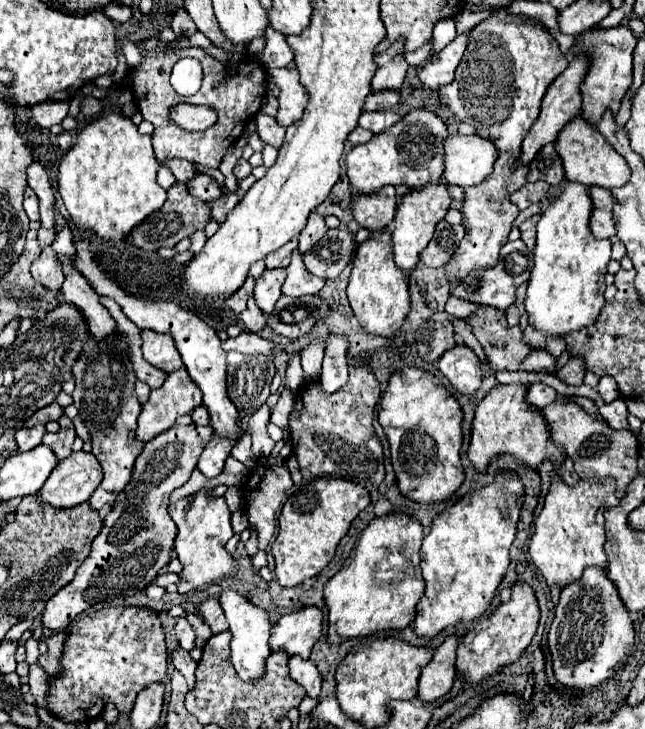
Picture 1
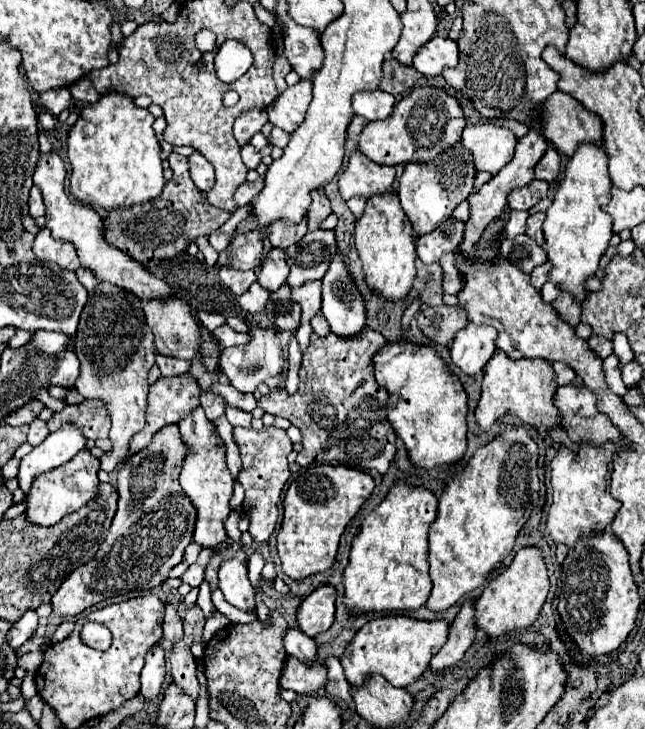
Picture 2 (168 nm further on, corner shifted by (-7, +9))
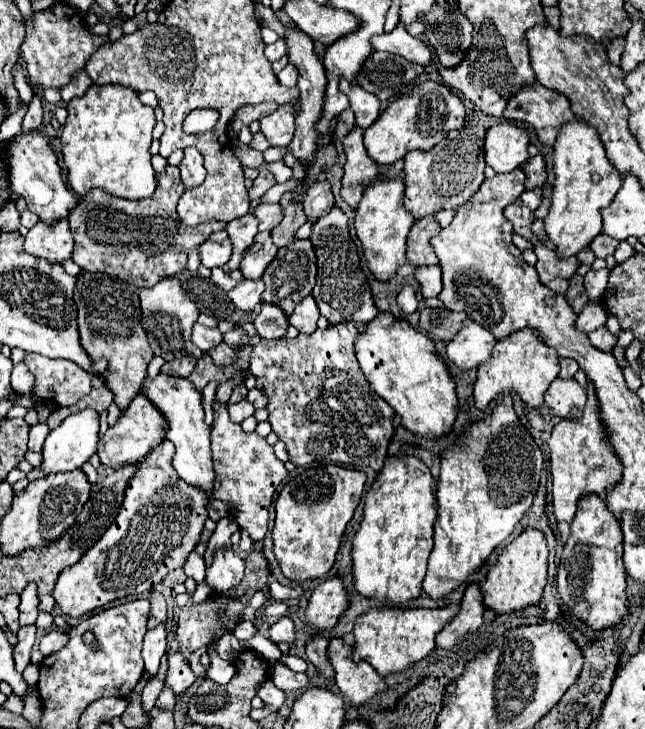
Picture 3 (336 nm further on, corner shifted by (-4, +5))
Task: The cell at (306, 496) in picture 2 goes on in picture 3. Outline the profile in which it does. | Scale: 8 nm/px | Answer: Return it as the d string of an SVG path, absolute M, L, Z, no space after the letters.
M306 465L296 467L288 477L292 479L284 485L276 501L272 529L274 555L290 581L304 583L322 579L332 569L344 529L360 503L366 473L340 465L322 465L322 469L320 465Z

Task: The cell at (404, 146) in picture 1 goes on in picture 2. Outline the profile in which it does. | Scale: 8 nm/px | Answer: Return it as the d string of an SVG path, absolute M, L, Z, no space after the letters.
M421 87L403 97L391 117L365 125L359 135L359 151L379 165L429 163L459 141L463 127L465 117L455 97L437 87Z

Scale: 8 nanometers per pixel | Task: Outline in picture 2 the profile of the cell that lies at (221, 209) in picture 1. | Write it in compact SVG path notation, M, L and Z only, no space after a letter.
M263 177L259 179L259 181L255 181L255 183L243 183L237 191L235 191L235 203L237 203L237 207L243 207L243 205L247 205L259 191L263 189Z

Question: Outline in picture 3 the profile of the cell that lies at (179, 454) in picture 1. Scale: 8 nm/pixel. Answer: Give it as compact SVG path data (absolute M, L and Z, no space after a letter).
M162 441L158 447L152 449L152 453L138 463L138 473L134 475L134 479L128 483L128 491L124 497L124 503L120 507L120 513L116 517L116 521L110 525L110 529L102 535L102 539L98 539L88 553L84 553L80 557L80 561L76 565L66 567L60 573L60 579L56 581L54 587L54 599L58 609L68 615L68 617L82 617L88 615L90 611L104 607L106 603L114 601L114 599L122 599L126 595L140 595L150 591L156 583L160 583L168 571L182 567L188 553L196 547L196 543L200 541L202 529L204 529L204 521L208 519L208 503L210 497L202 495L186 495L190 489L190 485L182 483L172 467L170 457L174 455L174 447L168 441Z

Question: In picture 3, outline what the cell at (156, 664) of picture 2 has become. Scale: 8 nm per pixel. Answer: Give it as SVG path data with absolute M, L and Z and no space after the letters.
M160 623L154 629L148 629L148 633L144 635L144 649L142 649L142 657L146 663L146 673L148 679L158 671L160 667L160 659L166 653L166 623Z

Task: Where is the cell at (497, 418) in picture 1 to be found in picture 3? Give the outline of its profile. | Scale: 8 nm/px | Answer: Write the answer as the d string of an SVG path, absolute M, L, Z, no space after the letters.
M522 329L510 333L496 343L492 357L478 367L478 377L474 383L476 407L484 411L494 397L516 391L528 407L536 409L542 403L548 385L558 377L558 359L558 353L544 341L540 341L540 333L536 333L536 329Z

